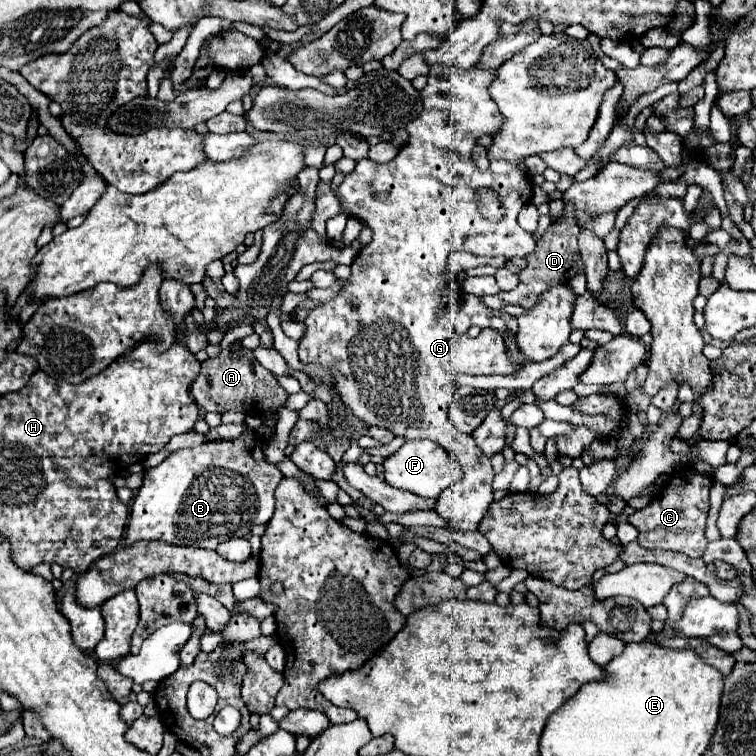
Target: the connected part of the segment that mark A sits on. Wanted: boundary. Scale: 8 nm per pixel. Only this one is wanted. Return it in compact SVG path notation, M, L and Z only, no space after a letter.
M224 349L220 353L220 359L208 359L202 363L202 371L192 383L190 389L194 401L202 405L206 411L224 413L224 411L244 411L248 415L262 415L266 409L280 409L284 407L284 401L288 399L288 393L282 391L276 377L264 369L254 353L250 349L240 351L238 355L232 355L230 349Z

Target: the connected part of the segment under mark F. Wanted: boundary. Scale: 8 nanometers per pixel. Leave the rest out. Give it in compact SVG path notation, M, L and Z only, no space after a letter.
M428 439L418 441L406 441L392 457L386 457L384 463L384 481L392 487L410 491L420 497L440 497L440 493L452 485L456 479L460 479L460 467L456 467L456 461L438 445Z

